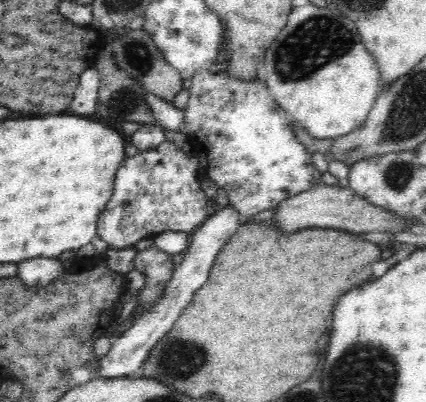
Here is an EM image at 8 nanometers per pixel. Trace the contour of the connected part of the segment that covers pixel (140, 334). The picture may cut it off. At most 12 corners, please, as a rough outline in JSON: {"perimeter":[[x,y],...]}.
{"perimeter":[[229,203],[191,233],[166,296],[131,319],[101,357],[103,378],[130,377],[208,279],[239,231]]}

